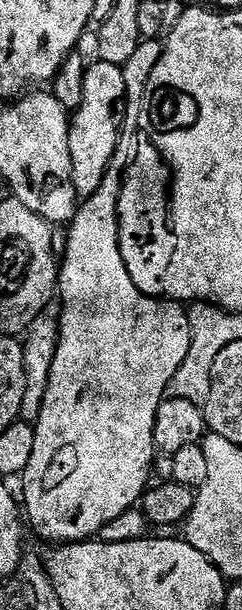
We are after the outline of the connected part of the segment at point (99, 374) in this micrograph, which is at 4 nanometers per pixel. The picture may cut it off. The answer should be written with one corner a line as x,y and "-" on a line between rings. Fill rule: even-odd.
142,39
141,45
135,50
135,54
131,54
131,58
127,58
127,62
123,65
125,98
123,101
123,123
119,128
117,149
111,158
109,169
99,186
99,190
95,190
95,194
88,196
84,203
78,207
77,213
73,215
72,221
67,228
69,237
65,240
65,256
63,252
59,260
59,303
61,306
59,346
55,352
55,362
49,371
49,381
47,382
47,394
43,400
43,410
39,414
37,421
35,421
35,448
30,462
27,463
25,472
21,473
19,477
21,492
25,495
23,512
27,517
28,523
31,525
31,528
31,523
33,523
34,530
43,539
54,540
52,543
57,546
75,544
78,540
92,540
101,533
103,526
107,526
107,522
119,518
119,514
123,514
129,508
138,507
141,497
145,495
151,484
149,471
153,468
153,452
155,453
153,435
155,434
155,422
159,414
159,406
162,400
166,399
165,391
171,382
171,378
175,378
175,370
179,370
179,366
183,366
183,358
187,358
187,350
191,350
193,327
189,324
188,311
180,303
170,302
165,298
143,295
135,286
135,282
131,282
131,274
127,274
127,266
123,266
123,254
119,250
117,211
119,210
121,184
125,181
125,172
129,169
129,164
133,161
133,152
137,148
137,138
139,135
137,127
140,124
142,127
143,124
143,113
147,108
151,74
155,71
155,65
159,63
162,47
163,44
160,39

